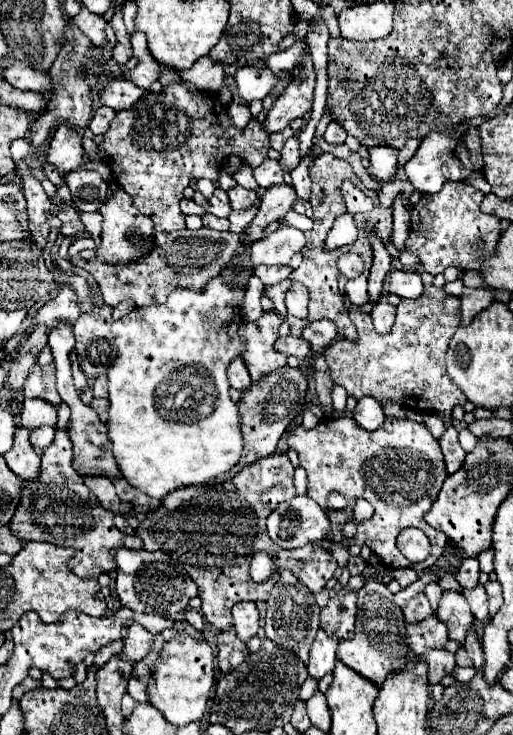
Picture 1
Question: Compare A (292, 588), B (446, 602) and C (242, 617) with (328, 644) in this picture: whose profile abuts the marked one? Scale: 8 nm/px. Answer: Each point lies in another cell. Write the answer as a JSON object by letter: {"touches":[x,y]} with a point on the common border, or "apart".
{"A":{"touches":[311,644]},"B":"apart","C":"apart"}

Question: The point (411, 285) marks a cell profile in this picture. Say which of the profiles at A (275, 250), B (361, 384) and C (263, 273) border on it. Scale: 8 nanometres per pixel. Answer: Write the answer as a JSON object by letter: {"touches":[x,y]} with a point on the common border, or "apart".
{"A":"apart","B":{"touches":[416,297]},"C":"apart"}

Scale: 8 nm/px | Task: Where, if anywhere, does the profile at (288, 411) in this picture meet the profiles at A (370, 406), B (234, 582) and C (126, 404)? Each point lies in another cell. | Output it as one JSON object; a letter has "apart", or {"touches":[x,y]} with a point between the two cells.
{"A":"apart","B":{"touches":[247,465]},"C":{"touches":[243,442]}}

